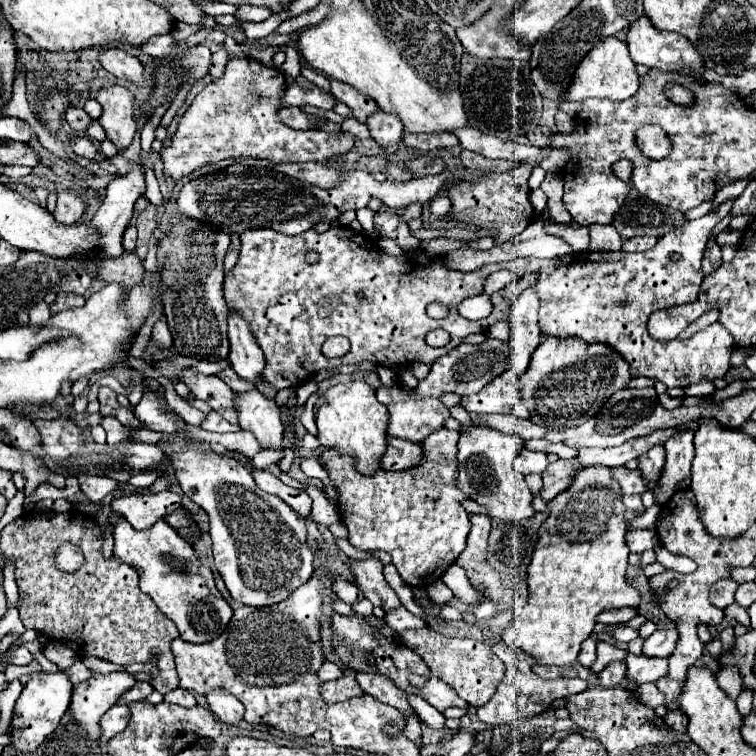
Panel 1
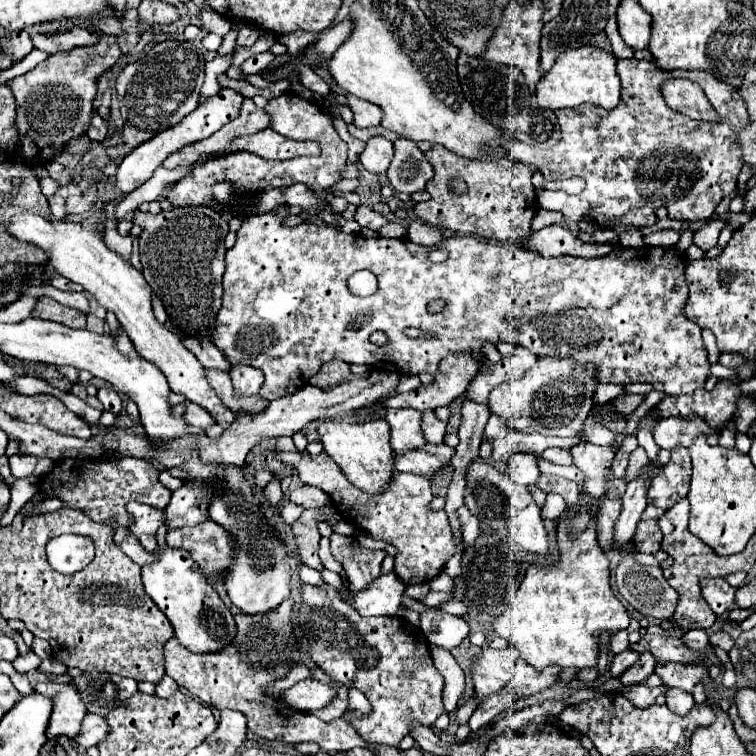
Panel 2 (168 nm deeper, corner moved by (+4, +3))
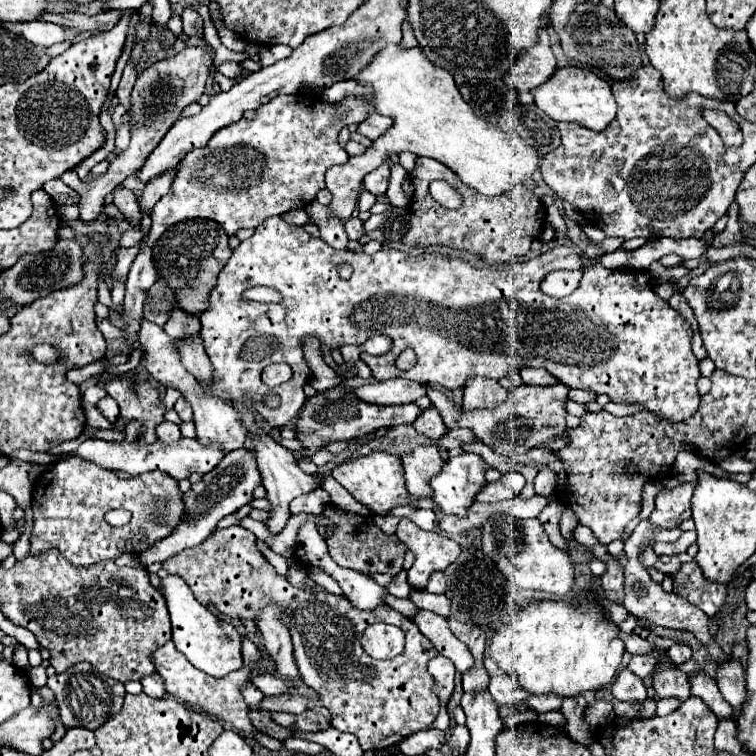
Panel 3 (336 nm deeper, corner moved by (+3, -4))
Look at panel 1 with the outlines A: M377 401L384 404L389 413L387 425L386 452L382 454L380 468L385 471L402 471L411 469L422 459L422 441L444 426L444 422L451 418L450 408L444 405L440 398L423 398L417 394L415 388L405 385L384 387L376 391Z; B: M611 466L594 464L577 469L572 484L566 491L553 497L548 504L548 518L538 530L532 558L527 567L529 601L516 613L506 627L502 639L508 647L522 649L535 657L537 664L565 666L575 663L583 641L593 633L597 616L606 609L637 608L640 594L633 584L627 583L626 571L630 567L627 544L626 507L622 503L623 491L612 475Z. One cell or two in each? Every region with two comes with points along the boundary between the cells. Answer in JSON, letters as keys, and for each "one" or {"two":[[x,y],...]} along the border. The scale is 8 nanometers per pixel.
{"A":{"two":[[387,436],[397,436],[401,439],[420,444]]},"B":"one"}

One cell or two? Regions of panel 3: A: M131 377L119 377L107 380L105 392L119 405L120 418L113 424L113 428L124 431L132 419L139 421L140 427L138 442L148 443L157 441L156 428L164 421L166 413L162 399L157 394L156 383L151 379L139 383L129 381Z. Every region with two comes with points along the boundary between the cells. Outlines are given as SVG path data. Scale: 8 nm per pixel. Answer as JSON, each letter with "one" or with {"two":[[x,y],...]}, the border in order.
{"A":"one"}

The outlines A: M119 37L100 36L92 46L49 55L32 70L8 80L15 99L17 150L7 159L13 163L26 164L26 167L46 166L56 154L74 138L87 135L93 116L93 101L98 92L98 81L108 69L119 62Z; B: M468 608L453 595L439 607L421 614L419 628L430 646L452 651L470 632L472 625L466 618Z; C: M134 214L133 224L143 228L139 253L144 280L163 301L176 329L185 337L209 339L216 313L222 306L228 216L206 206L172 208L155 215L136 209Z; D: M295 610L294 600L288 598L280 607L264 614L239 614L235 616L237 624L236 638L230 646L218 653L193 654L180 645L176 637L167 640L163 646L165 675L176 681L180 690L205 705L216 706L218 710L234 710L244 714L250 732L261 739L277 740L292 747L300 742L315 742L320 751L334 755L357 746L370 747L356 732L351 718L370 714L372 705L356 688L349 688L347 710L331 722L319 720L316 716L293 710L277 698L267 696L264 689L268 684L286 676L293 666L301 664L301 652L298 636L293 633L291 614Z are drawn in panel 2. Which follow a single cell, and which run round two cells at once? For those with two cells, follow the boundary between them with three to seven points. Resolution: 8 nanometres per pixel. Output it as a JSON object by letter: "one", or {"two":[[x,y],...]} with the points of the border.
{"A":"one","B":{"two":[[439,606],[447,613],[465,617]]},"C":"one","D":"one"}

